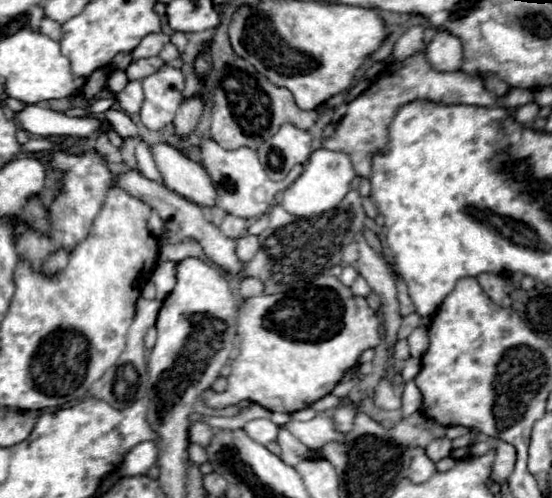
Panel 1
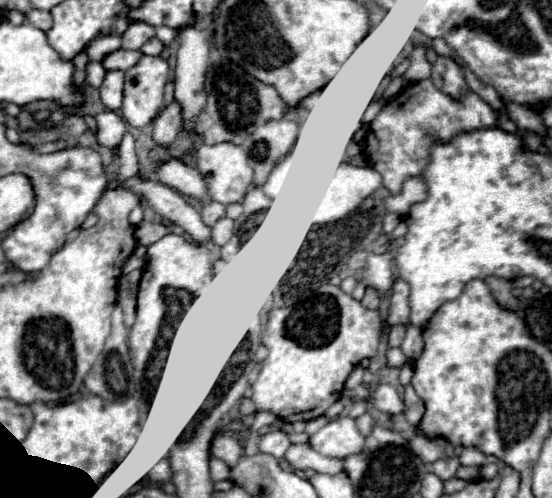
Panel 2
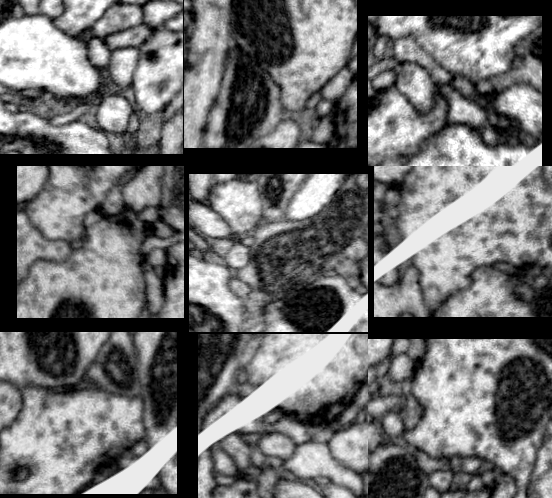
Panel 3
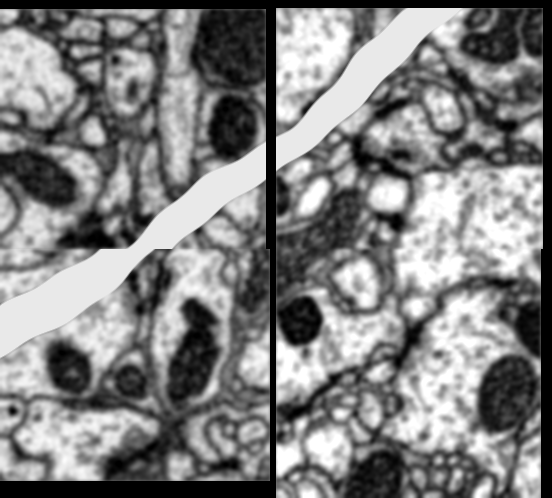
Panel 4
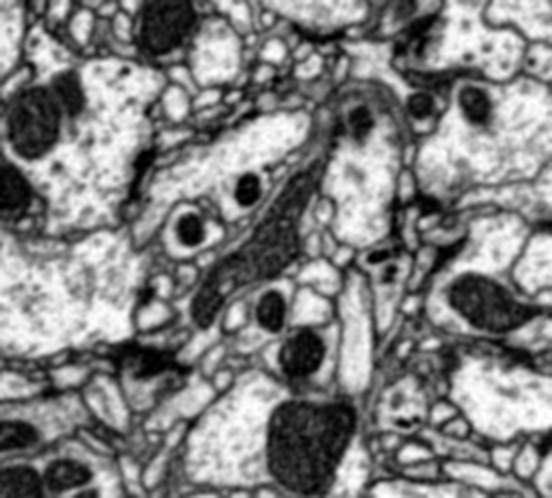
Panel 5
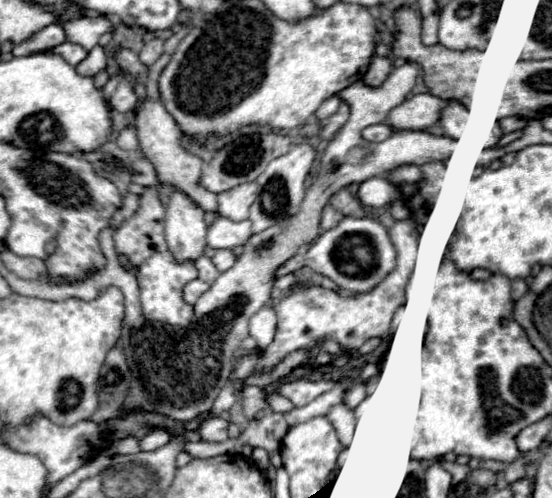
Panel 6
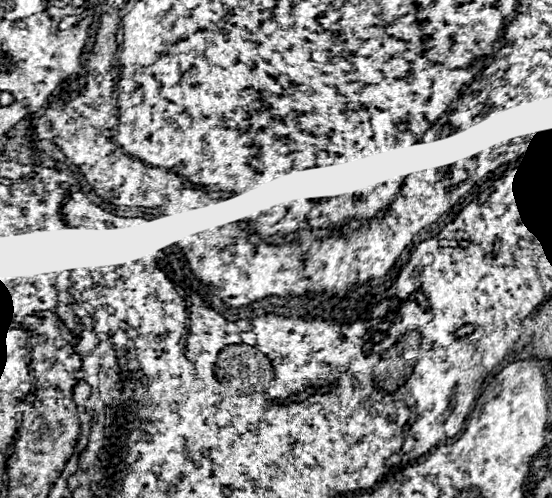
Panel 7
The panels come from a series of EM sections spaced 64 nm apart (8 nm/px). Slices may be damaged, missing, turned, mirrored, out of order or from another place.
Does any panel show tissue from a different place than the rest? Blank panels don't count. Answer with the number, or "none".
7

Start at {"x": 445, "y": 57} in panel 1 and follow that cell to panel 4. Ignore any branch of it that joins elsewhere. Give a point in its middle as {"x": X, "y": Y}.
{"x": 447, "y": 116}

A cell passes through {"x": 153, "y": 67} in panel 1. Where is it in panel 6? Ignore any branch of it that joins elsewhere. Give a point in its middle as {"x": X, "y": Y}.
{"x": 73, "y": 54}

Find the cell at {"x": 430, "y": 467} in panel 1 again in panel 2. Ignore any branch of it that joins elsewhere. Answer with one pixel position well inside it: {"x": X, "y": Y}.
{"x": 432, "y": 487}

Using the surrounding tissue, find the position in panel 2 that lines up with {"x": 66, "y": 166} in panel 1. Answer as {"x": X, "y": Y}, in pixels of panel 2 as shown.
{"x": 57, "y": 174}

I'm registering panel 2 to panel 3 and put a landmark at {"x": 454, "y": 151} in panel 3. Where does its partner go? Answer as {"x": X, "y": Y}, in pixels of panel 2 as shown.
{"x": 491, "y": 160}

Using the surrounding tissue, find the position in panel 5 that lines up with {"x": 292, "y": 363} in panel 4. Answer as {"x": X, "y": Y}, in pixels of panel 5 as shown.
{"x": 255, "y": 148}

